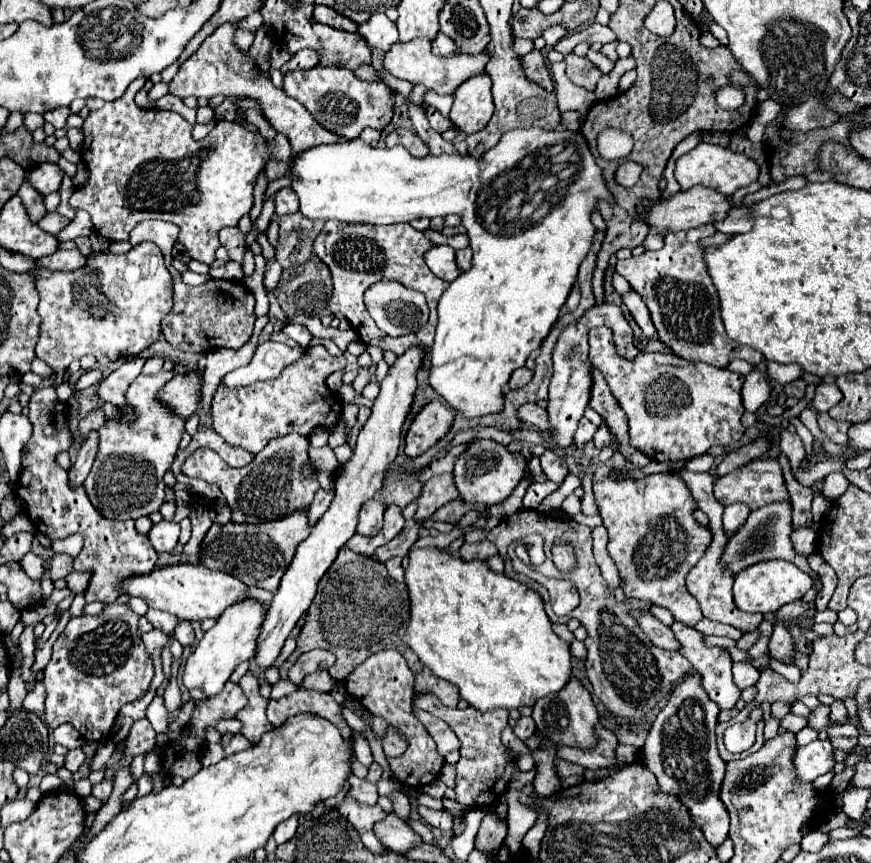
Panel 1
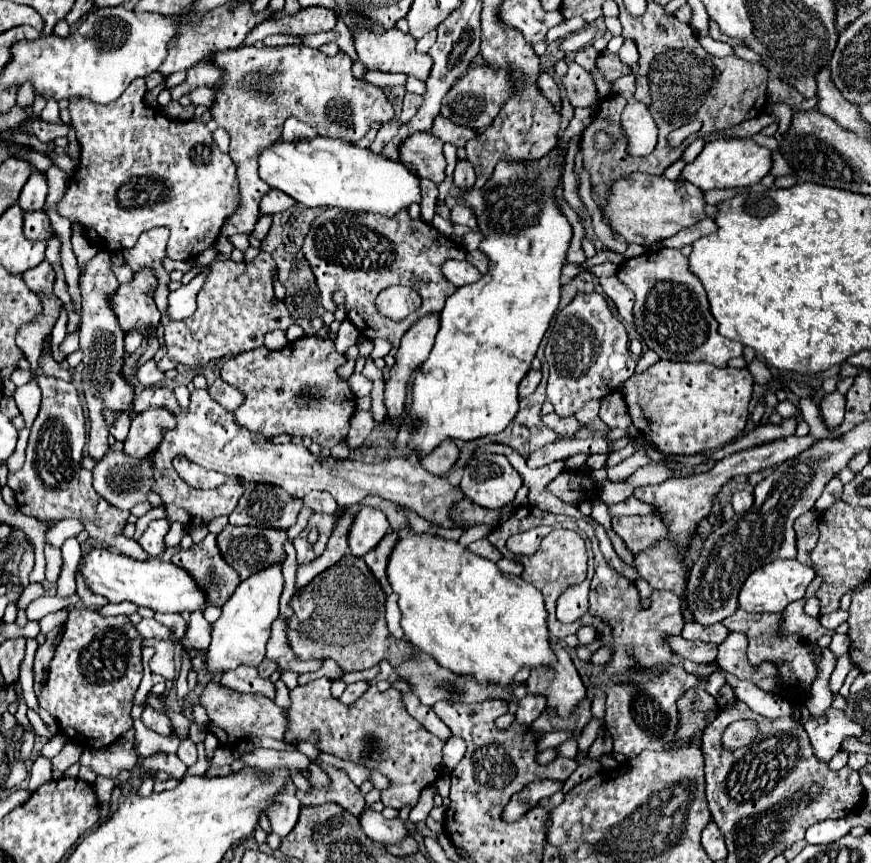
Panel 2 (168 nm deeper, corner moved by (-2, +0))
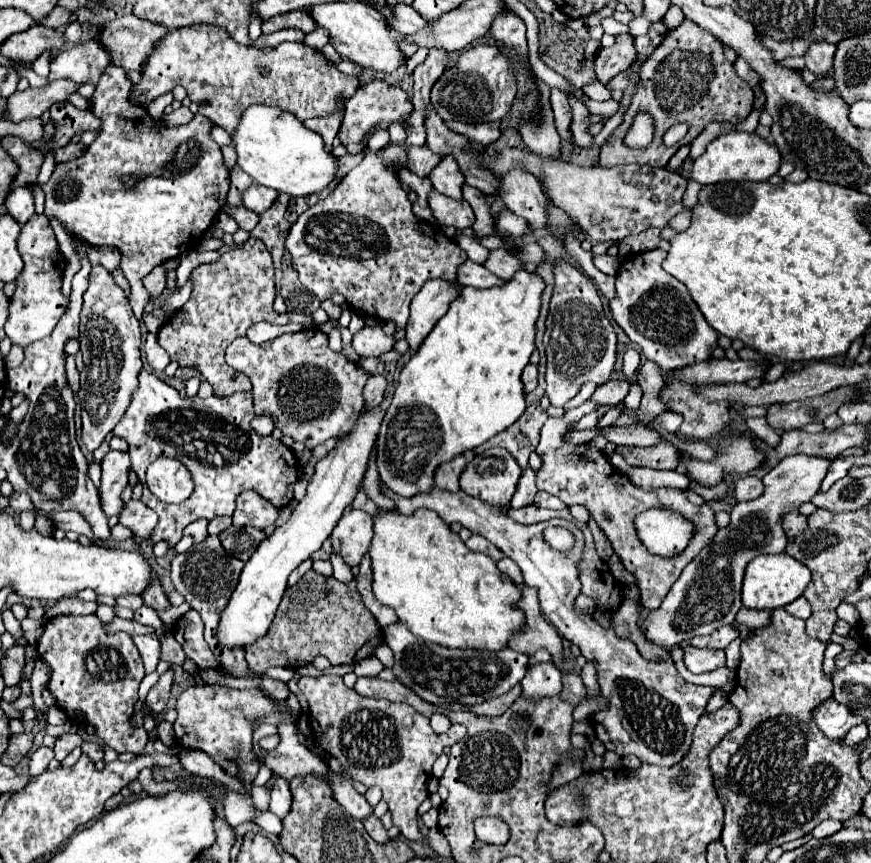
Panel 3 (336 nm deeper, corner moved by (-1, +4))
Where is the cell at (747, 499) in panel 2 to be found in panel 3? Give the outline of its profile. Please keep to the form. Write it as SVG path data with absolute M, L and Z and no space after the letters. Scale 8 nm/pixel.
M741 477L737 483L735 483L735 501L751 501L751 499L757 499L759 495L763 493L763 483L759 477Z

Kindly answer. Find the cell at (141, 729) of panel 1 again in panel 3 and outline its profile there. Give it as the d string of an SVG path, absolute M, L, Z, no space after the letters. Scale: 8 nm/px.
M167 671L165 675L161 675L161 679L157 681L157 685L149 691L149 695L147 695L147 707L149 707L155 715L163 713L163 709L167 707L171 683L173 683L173 671Z

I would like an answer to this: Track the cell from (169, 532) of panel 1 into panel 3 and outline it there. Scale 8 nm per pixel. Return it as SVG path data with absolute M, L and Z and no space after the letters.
M127 501L125 509L119 515L119 523L129 527L133 531L133 535L137 539L143 541L151 541L151 533L157 525L157 513L153 513L153 509L149 509L145 503L141 501Z

